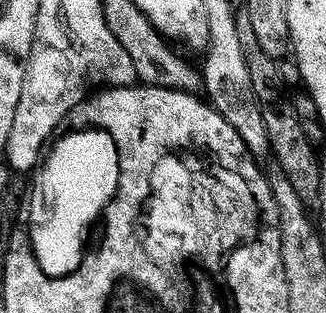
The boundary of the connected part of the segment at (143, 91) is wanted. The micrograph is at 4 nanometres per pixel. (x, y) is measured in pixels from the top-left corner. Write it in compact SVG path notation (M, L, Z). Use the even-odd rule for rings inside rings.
M142 83L107 87L96 93L99 94L96 97L88 96L85 104L79 105L67 116L65 125L71 131L98 127L114 139L119 153L119 172L123 175L131 173L131 177L122 178L118 195L128 200L131 213L136 218L140 216L141 206L149 193L152 167L160 156L174 150L174 145L192 145L195 149L204 149L215 163L220 157L223 157L223 161L227 161L227 157L235 157L235 141L227 141L227 137L235 137L237 133L233 126L229 129L213 129L211 137L206 136L207 129L209 133L209 105L202 96ZM167 113L171 113L171 121L167 121Z

